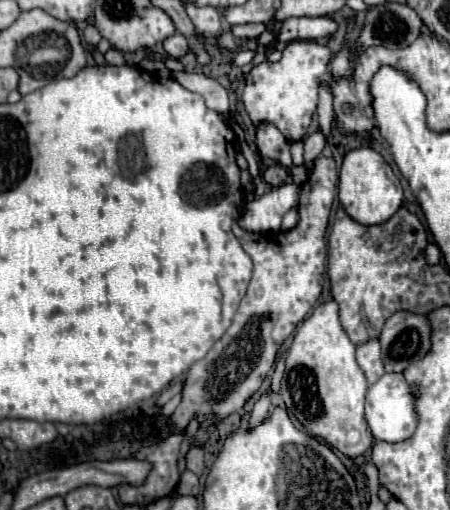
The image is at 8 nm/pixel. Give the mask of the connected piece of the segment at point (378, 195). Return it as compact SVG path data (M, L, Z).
M360 147L346 153L340 169L340 205L362 225L380 225L388 221L402 205L404 191L392 167L370 147Z

